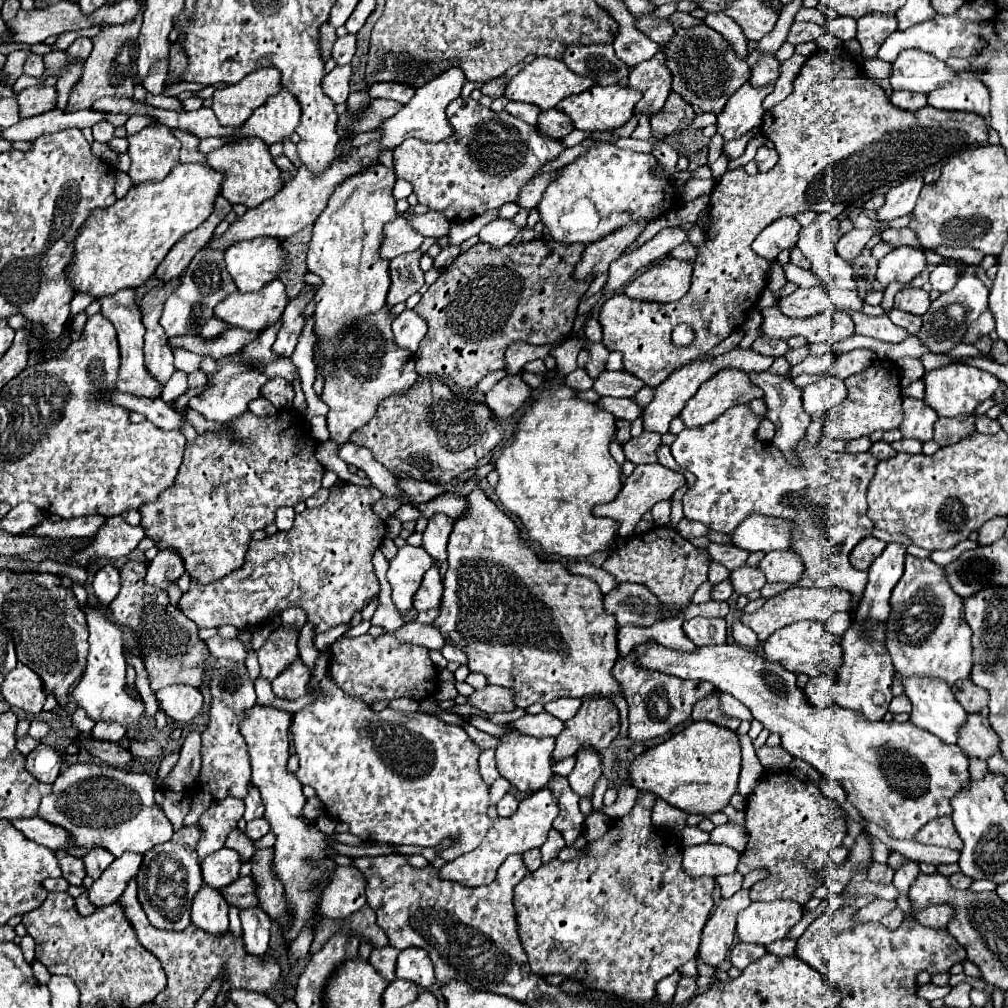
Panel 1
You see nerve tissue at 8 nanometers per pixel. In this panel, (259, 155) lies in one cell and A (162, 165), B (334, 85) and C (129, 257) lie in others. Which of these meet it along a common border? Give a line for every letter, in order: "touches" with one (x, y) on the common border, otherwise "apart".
A: apart
B: apart
C: touches (220, 172)

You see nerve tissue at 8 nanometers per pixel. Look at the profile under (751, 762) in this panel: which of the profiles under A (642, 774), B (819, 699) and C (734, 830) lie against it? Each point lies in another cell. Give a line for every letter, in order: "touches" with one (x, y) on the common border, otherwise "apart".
A: touches (740, 763)
B: apart
C: apart

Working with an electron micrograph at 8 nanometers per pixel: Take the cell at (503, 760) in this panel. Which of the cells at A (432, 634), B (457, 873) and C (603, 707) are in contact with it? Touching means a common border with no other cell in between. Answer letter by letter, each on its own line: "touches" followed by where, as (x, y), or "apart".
A: apart
B: touches (537, 790)
C: touches (553, 749)

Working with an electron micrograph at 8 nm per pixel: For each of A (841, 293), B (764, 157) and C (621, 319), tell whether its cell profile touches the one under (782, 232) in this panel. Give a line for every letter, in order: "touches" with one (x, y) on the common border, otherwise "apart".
A: touches (798, 235)
B: apart
C: touches (760, 232)

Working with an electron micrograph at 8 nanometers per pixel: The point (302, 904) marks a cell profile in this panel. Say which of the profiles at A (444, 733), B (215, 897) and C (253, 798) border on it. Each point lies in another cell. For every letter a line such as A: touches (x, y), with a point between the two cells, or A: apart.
A: touches (298, 779)
B: apart
C: touches (260, 797)

